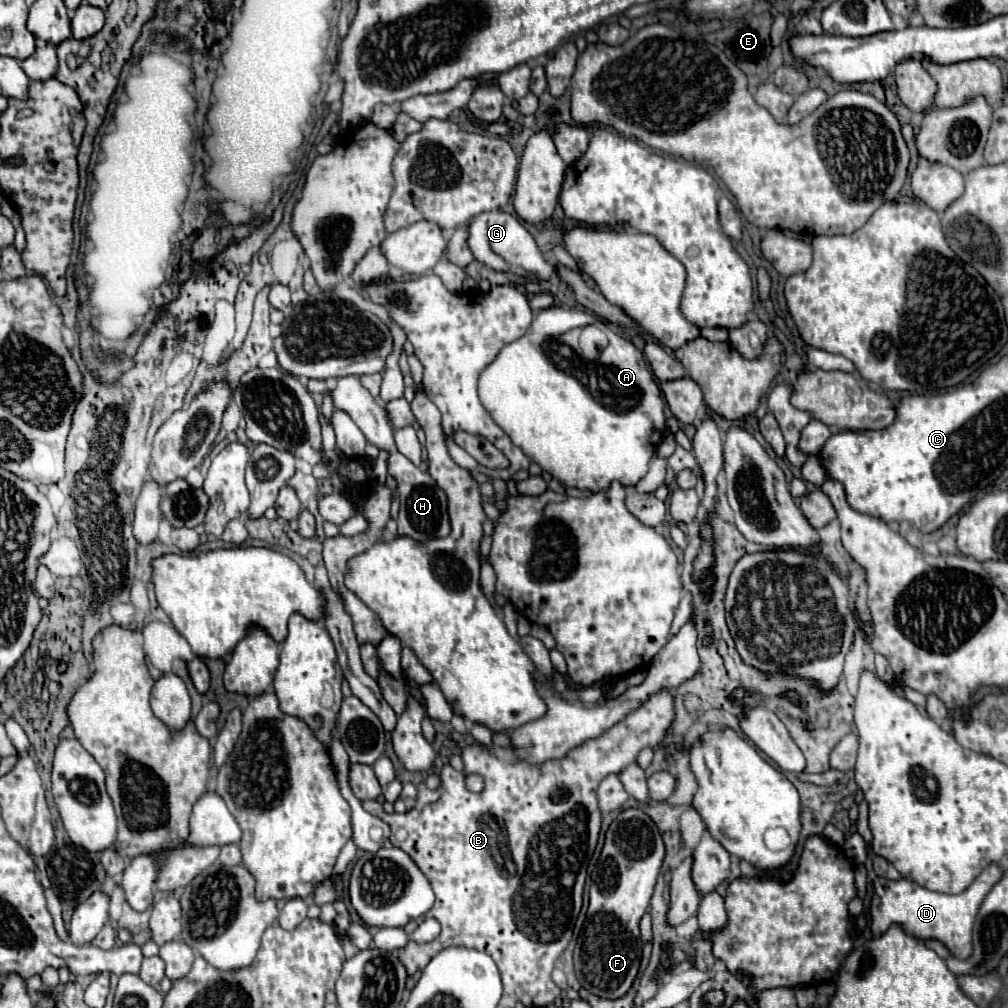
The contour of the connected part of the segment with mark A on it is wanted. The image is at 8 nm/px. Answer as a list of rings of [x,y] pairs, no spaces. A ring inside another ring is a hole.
[[[542,309],[534,317],[526,335],[506,345],[482,371],[478,395],[494,423],[528,455],[530,461],[536,461],[562,485],[592,493],[606,491],[612,481],[620,481],[624,487],[634,487],[646,475],[652,455],[658,449],[658,441],[666,429],[664,399],[650,369],[646,367],[644,355],[630,341],[622,339],[600,319],[582,309]],[[586,325],[600,327],[610,339],[610,345],[602,349],[600,359],[594,361],[594,377],[592,363],[578,347],[580,331]]]

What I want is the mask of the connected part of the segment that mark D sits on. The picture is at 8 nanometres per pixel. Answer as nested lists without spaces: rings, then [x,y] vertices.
[[[996,863],[988,865],[968,889],[964,889],[958,895],[944,895],[936,893],[930,889],[924,889],[916,885],[914,881],[900,879],[900,881],[890,881],[878,877],[874,881],[874,895],[870,901],[870,919],[872,919],[872,935],[880,937],[892,923],[904,927],[906,935],[912,935],[916,939],[938,939],[942,941],[948,951],[958,957],[958,959],[968,959],[972,955],[972,927],[976,913],[982,905],[982,899],[986,893],[992,889],[994,883],[998,883],[1002,877],[1002,871]]]

